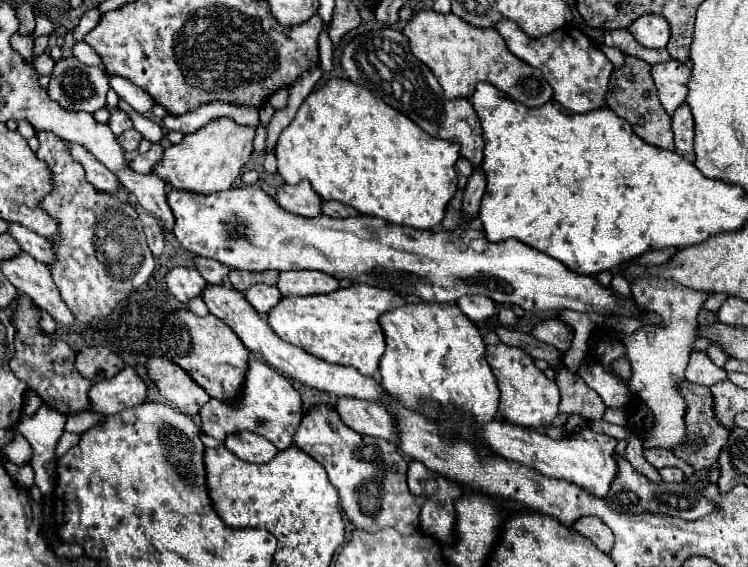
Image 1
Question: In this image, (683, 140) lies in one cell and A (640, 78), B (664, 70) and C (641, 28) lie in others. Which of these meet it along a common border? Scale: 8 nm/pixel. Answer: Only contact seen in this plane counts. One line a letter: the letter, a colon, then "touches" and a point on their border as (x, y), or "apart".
A: touches (672, 133)
B: touches (677, 108)
C: apart

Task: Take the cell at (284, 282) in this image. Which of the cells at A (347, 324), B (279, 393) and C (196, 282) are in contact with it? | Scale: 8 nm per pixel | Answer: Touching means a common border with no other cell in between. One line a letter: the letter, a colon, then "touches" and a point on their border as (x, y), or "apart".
A: touches (311, 295)
B: apart
C: apart

